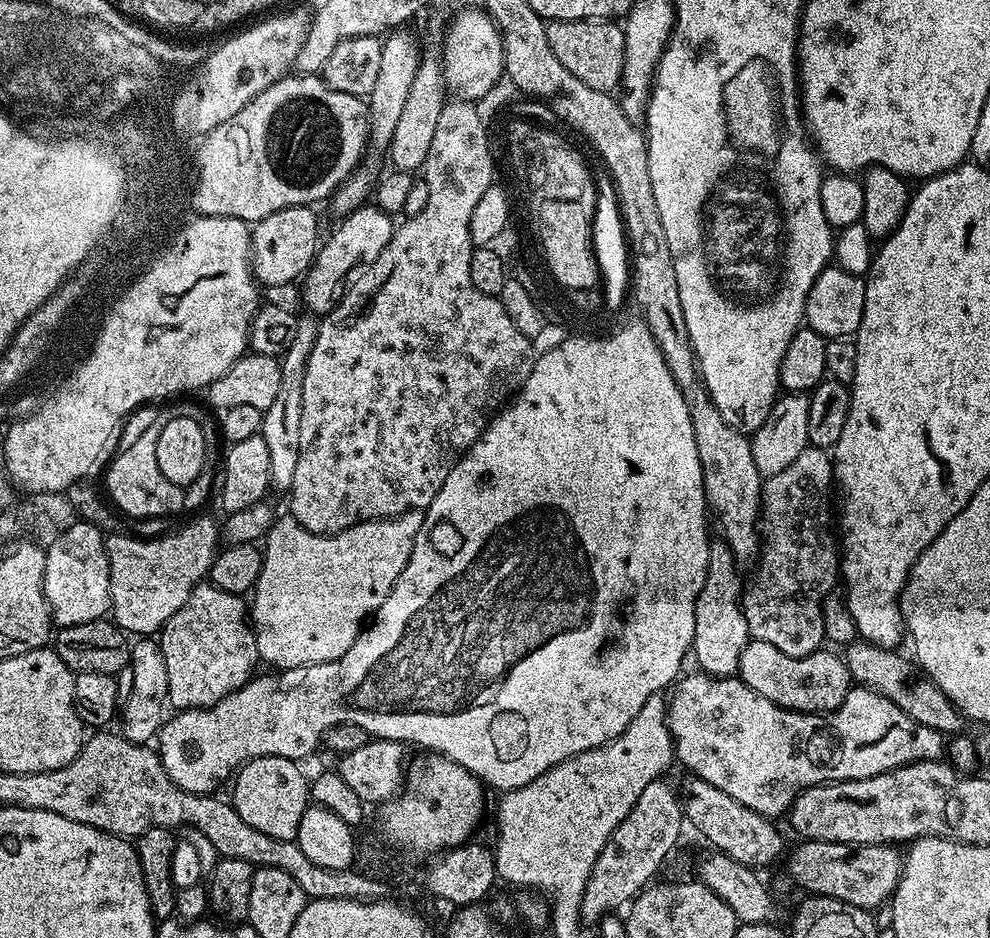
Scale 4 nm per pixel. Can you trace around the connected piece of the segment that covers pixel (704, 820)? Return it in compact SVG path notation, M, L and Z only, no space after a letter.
M689 775L688 780L678 784L680 808L684 812L684 819L692 824L713 844L717 853L734 858L734 862L742 862L747 868L761 870L767 864L772 864L784 852L784 840L769 817L758 814L730 794L718 790L718 786L710 786L702 778Z

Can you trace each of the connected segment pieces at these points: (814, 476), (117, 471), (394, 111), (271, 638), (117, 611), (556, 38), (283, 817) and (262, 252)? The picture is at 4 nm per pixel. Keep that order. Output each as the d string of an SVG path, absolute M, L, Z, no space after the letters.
M807 446L798 454L798 458L786 467L786 470L779 471L773 477L765 479L760 489L760 519L762 521L762 551L759 553L758 561L760 565L756 568L756 573L752 576L752 581L747 581L746 587L742 592L742 603L744 605L744 617L746 618L746 626L748 627L748 635L753 640L761 640L762 642L770 642L770 646L778 646L778 650L782 650L782 654L790 654L791 656L805 656L811 652L817 651L825 643L824 627L822 626L822 602L833 591L832 588L838 584L840 576L840 558L841 553L838 551L838 540L835 535L828 536L827 524L833 523L834 516L828 513L828 495L834 492L834 460L825 449L813 448Z
M141 406L128 417L118 436L116 453L108 464L103 487L106 489L107 499L125 517L172 516L175 512L185 511L184 489L170 482L170 478L166 478L158 467L158 437L162 435L162 426L166 426L166 422L174 414L171 407L164 407L168 406Z
M393 30L383 37L378 79L374 82L374 90L366 98L368 106L368 148L371 155L332 193L330 205L332 204L332 212L336 218L349 216L354 210L363 208L365 204L369 203L376 187L378 173L381 171L380 160L376 156L381 155L383 157L387 153L388 143L394 138L394 130L398 126L398 117L402 114L402 109L406 107L406 97L410 95L410 86L414 83L414 74L418 74L422 48L418 40L404 31L408 30Z
M423 511L403 512L400 516L393 516L390 520L368 520L365 524L355 524L352 528L346 529L345 532L318 536L315 532L306 530L298 521L292 519L291 515L284 514L281 520L279 517L273 523L266 539L263 541L262 551L264 561L262 562L262 570L258 574L258 582L250 596L250 599L252 599L252 604L250 600L250 623L252 625L252 633L256 635L257 657L263 663L265 660L266 663L273 664L273 669L276 670L297 668L298 666L306 666L307 664L321 664L322 662L330 662L331 660L342 658L342 654L346 654L346 650L350 650L350 646L354 646L358 634L365 627L369 617L380 609L382 602L386 602L386 598L390 594L394 582L402 574L402 570L410 558L412 547L418 538L418 530L422 530L423 521Z
M196 520L177 536L161 540L135 540L125 534L107 537L110 566L111 619L125 633L137 632L140 638L159 633L165 622L190 598L193 588L211 573L212 559L218 551L218 524L212 520Z
M554 20L548 24L550 50L554 50L558 62L586 82L590 90L602 90L612 94L620 88L622 66L626 54L624 29L612 20Z
M254 756L245 760L231 781L230 795L230 803L242 822L254 826L254 830L262 830L262 834L270 834L270 838L295 840L298 822L302 822L302 814L310 806L310 780L300 767L297 761L281 756Z
M308 206L283 208L251 225L252 271L261 285L269 284L272 288L280 288L291 280L299 281L312 267L312 259L315 258L318 247L316 216L312 212L315 211Z

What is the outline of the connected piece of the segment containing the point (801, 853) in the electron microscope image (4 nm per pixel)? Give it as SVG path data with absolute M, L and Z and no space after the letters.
M804 840L796 848L796 853L792 856L792 861L788 864L788 872L796 879L796 884L800 888L805 888L805 893L813 896L829 896L835 900L846 902L855 908L867 908L876 910L879 904L887 905L891 901L892 893L895 892L898 882L900 881L900 870L902 867L902 852L899 852L899 847L890 844L847 844L846 842L822 842L821 840Z

